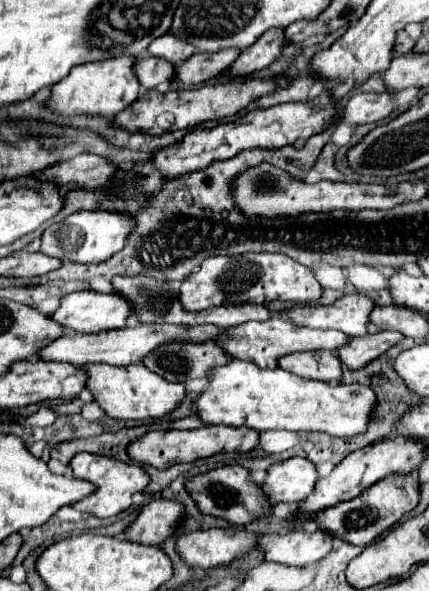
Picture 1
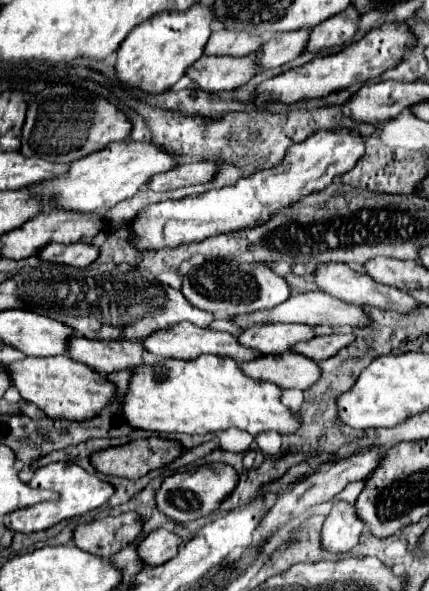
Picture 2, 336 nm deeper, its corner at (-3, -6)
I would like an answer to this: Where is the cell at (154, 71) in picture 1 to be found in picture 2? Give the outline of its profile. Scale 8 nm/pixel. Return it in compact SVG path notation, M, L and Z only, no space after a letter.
M202 56L192 68L188 68L188 76L200 86L204 92L222 92L236 90L246 84L258 72L262 72L260 64L254 64L254 56L232 58L232 56Z

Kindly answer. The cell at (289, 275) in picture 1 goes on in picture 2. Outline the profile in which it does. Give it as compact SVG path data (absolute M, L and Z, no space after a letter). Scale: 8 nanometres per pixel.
M204 262L194 266L182 278L182 294L192 306L212 312L216 318L232 318L254 310L266 310L282 304L290 292L284 278L274 274L264 264L240 264L240 262Z

